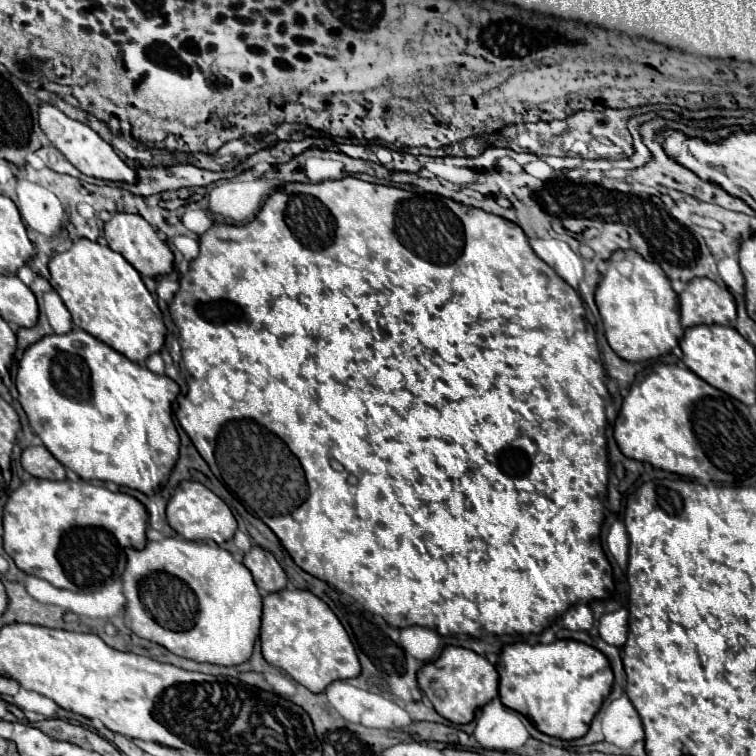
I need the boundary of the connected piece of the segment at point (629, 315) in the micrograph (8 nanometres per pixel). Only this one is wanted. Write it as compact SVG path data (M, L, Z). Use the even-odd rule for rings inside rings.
M631 249L613 251L607 261L605 277L595 289L595 303L603 319L607 341L621 359L659 359L661 355L669 353L685 333L679 323L677 293L671 289L671 281L665 277L661 265L655 261L645 261ZM615 261L631 261L629 271L619 271Z

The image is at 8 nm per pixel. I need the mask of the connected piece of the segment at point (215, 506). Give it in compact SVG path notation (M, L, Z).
M181 481L175 495L167 503L167 521L169 525L183 535L189 541L201 541L201 539L213 539L215 543L229 541L233 533L237 531L237 521L229 507L205 485L197 481Z

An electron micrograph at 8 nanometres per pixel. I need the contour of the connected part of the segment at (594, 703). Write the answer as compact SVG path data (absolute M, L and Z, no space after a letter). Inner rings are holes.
M571 639L547 645L529 645L525 641L503 645L497 671L501 703L529 717L541 733L557 739L583 737L613 685L613 671L609 669L607 657L591 645Z

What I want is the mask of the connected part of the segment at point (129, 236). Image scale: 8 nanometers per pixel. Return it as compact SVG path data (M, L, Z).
M113 213L113 217L105 223L103 235L107 239L107 245L113 251L119 251L141 275L145 277L159 277L167 275L173 269L173 253L165 241L157 237L157 231L135 213Z

